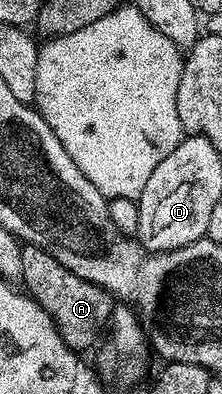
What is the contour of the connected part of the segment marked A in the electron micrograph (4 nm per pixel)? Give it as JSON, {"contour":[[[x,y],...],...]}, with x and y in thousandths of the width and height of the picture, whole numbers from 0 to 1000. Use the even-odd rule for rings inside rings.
{"contour":[[[113,619],[95,642],[104,645],[104,695],[90,718],[108,739],[144,751],[176,777],[194,777],[194,787],[230,797],[257,845],[275,850],[284,868],[333,893],[378,896],[378,883],[401,883],[432,868],[455,830],[468,822],[477,830],[495,820],[518,779],[514,754],[491,749],[477,731],[320,695],[320,685],[302,685],[302,675],[230,655],[212,635],[162,629],[153,619]]]}

